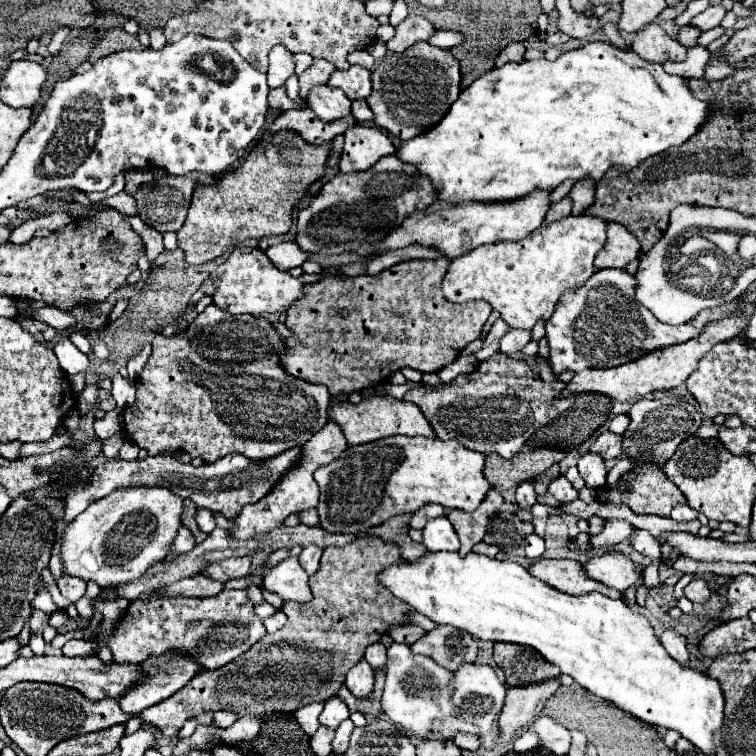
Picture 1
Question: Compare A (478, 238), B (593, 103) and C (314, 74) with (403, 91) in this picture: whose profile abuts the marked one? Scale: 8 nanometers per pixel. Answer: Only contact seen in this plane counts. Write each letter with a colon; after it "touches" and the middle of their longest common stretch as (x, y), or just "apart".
A: apart
B: touches (438, 122)
C: apart

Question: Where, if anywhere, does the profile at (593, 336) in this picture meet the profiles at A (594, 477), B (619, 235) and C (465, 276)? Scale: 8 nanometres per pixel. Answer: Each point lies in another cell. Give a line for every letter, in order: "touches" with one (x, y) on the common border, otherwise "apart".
A: apart
B: touches (610, 267)
C: touches (567, 291)

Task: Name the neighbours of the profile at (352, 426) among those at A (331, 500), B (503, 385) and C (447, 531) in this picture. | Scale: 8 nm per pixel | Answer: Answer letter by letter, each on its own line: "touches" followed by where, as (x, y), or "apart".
A: touches (391, 435)
B: touches (422, 413)
C: apart

